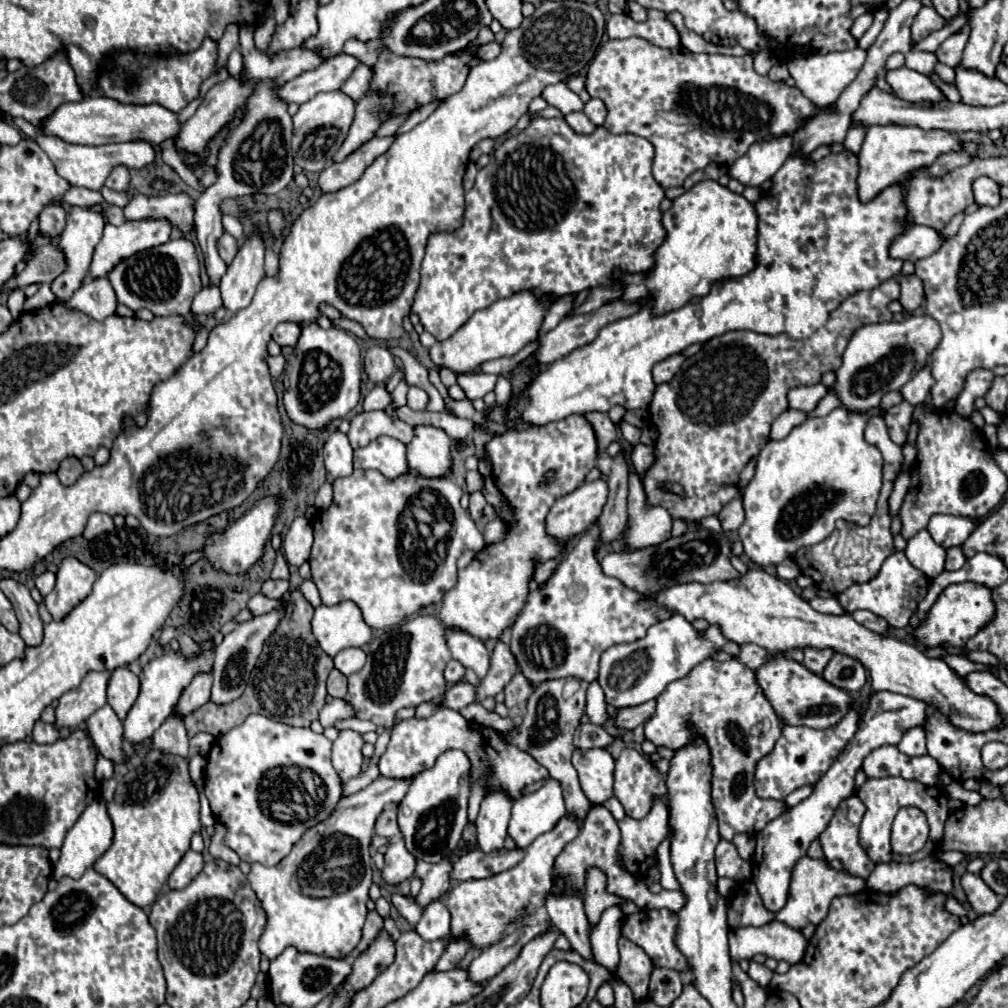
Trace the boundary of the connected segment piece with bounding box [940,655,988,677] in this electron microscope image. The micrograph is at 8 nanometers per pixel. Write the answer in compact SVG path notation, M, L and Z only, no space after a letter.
M944 655L940 657L952 671L956 671L960 677L966 677L968 673L972 671L980 671L980 669L988 669L988 665L982 665L982 663L972 663L970 659L966 657L958 657L958 655Z

